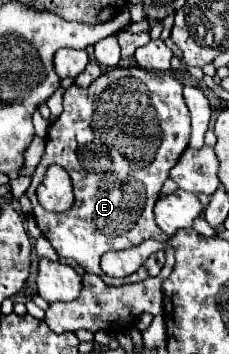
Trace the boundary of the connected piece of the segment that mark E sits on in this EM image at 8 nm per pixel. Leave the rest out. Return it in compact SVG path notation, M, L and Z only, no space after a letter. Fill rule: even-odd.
M112 67L106 69L102 77L98 77L90 87L68 87L64 93L64 111L62 115L50 125L46 135L46 151L42 161L32 175L32 183L28 187L28 199L34 207L34 219L42 231L42 235L52 243L56 253L64 259L74 259L86 273L100 275L108 285L126 285L144 281L148 277L156 277L164 265L164 251L162 259L148 259L136 275L128 279L114 279L108 277L100 269L100 257L112 249L126 249L132 245L142 243L144 239L156 239L166 243L168 237L154 221L154 203L160 195L164 181L170 177L170 169L188 147L190 139L190 111L182 97L182 83L172 75L152 73L138 67ZM56 163L64 167L74 183L74 205L70 211L64 213L48 213L36 199L36 187L40 185L46 169Z

